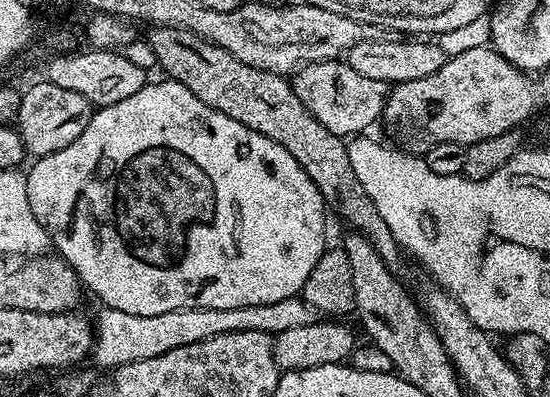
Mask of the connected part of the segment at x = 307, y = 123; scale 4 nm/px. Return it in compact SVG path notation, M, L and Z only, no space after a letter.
M153 26L148 29L147 39L151 50L155 50L157 68L168 79L179 82L199 98L199 102L207 102L219 114L227 114L227 118L235 118L235 122L243 122L251 130L279 142L307 170L311 182L319 186L319 194L323 194L326 205L333 208L347 220L352 229L362 232L379 250L379 258L393 272L404 273L405 262L403 249L395 242L395 234L391 234L391 226L383 222L379 210L375 210L375 202L367 198L359 178L355 178L355 170L351 170L351 158L346 141L340 136L331 134L323 122L319 122L299 102L292 83L286 77L259 70L255 66L247 66L247 62L239 62L227 50L215 46L210 40L195 35L191 30L182 28L161 28Z

